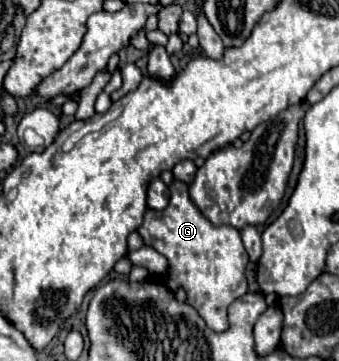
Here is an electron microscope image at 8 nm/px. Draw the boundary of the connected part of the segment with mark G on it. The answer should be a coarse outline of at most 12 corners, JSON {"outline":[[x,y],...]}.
{"outline":[[181,180],[137,228],[207,326],[247,292],[239,230],[213,226]]}

